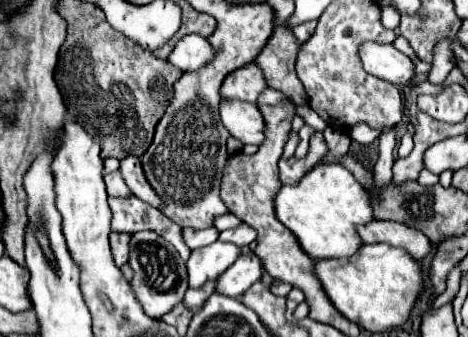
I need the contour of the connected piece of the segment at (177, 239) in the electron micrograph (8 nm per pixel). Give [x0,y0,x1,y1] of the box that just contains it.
[108,196,190,260]

